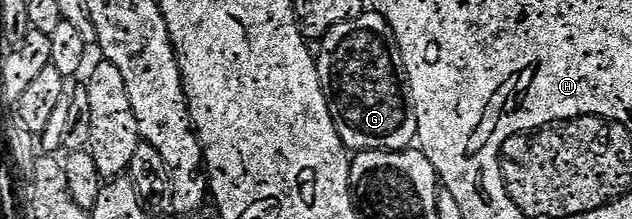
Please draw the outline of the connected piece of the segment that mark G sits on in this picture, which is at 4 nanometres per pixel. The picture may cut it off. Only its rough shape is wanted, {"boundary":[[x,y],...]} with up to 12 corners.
{"boundary":[[353,20],[316,53],[336,131],[355,154],[411,148],[398,47]]}

